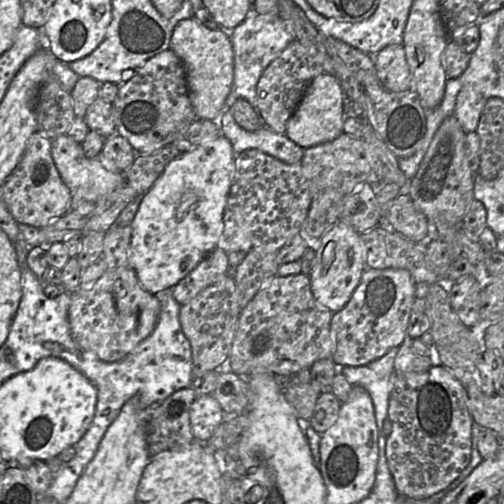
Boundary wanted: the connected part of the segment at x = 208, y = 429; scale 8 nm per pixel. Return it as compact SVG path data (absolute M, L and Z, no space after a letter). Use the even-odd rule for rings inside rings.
M212 394L197 396L190 408L194 441L207 442L226 417L220 403Z

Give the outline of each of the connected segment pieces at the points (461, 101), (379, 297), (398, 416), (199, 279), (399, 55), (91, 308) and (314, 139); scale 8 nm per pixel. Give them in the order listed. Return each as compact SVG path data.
M465 85L457 94L454 115L466 133L475 132L486 99L474 86Z
M366 268L349 302L342 310L333 313L331 318L332 360L335 365L366 365L406 341L409 338L407 327L416 288L416 283L406 269Z
M433 365L424 372L395 373L392 390L389 397L388 417L392 422L392 431L387 438L385 454L389 471L392 475L396 491L405 498L425 499L435 495L450 485L466 468L471 460L471 426L472 417L467 408L467 396L459 381L442 365Z
M216 248L172 288L173 297L184 305L228 273L233 271L230 270L227 253Z
M390 44L373 56L373 61L383 87L390 92L412 89L412 75L402 44Z
M130 267L107 270L91 289L79 288L70 294L68 318L73 337L105 362L124 358L153 332L159 319L158 297L141 286Z
M323 73L308 85L299 105L286 126L286 136L294 143L307 149L339 137L344 125L343 89L335 75Z

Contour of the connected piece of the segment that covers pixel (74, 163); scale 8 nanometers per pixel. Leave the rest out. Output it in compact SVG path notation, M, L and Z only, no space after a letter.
M59 135L51 140L51 155L63 182L71 191L72 197L90 202L98 202L111 194L121 182L121 173L107 170L99 158L87 158L82 143L77 143L68 135Z

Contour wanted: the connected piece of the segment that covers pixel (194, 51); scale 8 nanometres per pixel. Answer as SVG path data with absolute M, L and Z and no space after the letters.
M193 18L184 19L174 28L170 48L183 64L196 119L218 120L234 79L234 52L230 32L223 29L209 30Z

